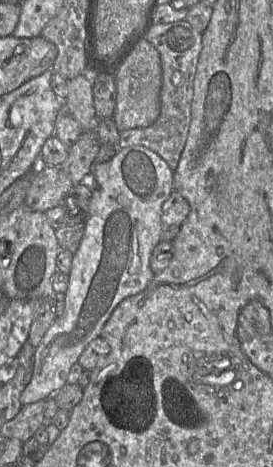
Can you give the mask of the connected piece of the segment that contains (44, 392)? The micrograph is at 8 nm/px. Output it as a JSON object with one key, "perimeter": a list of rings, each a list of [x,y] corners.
{"perimeter":[[[136,145],[126,148],[121,148],[119,152],[109,161],[105,163],[95,164],[92,170],[92,177],[90,178],[90,185],[92,186],[92,197],[90,199],[88,216],[85,215],[84,235],[79,249],[73,254],[72,267],[69,272],[69,284],[65,294],[65,310],[64,313],[58,317],[50,326],[41,342],[36,346],[34,354],[33,375],[30,383],[24,389],[21,395],[21,402],[23,405],[28,405],[40,400],[47,400],[59,391],[65,384],[72,366],[78,362],[78,359],[87,345],[99,337],[106,324],[111,317],[115,308],[125,299],[142,292],[154,277],[151,270],[150,259],[155,246],[161,241],[161,217],[162,206],[174,191],[174,170],[163,160],[157,153],[149,148]]]}

